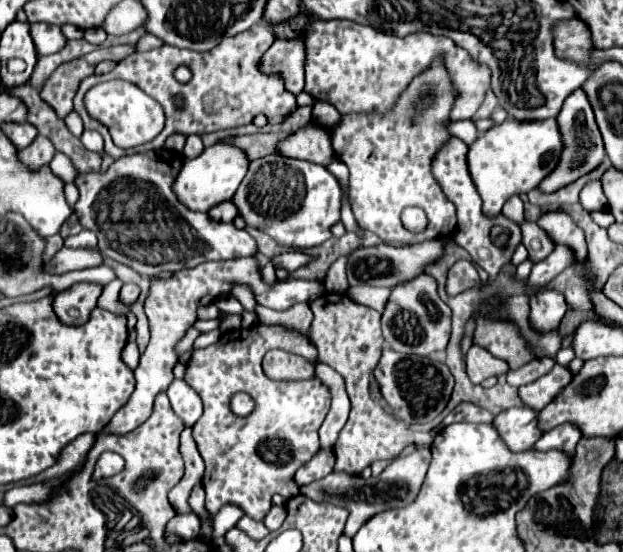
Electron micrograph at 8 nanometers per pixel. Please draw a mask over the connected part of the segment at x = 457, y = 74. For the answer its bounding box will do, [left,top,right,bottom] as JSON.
[268,16,490,120]

